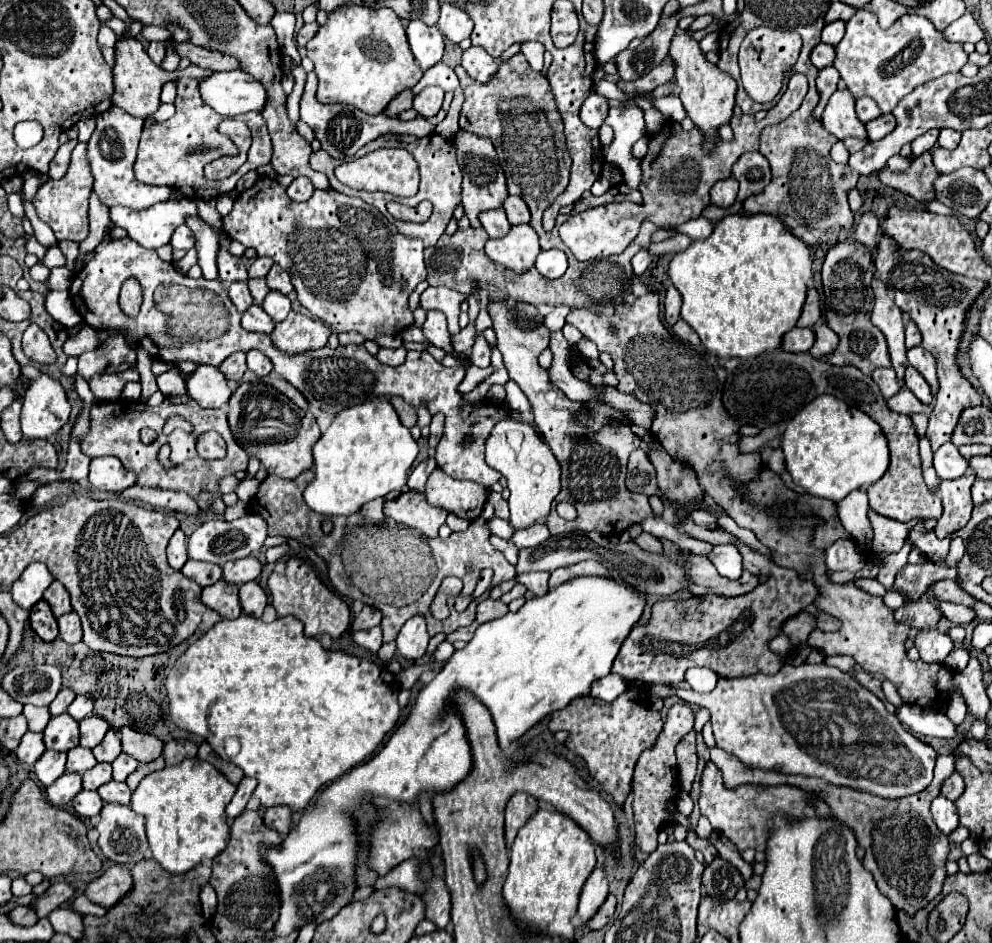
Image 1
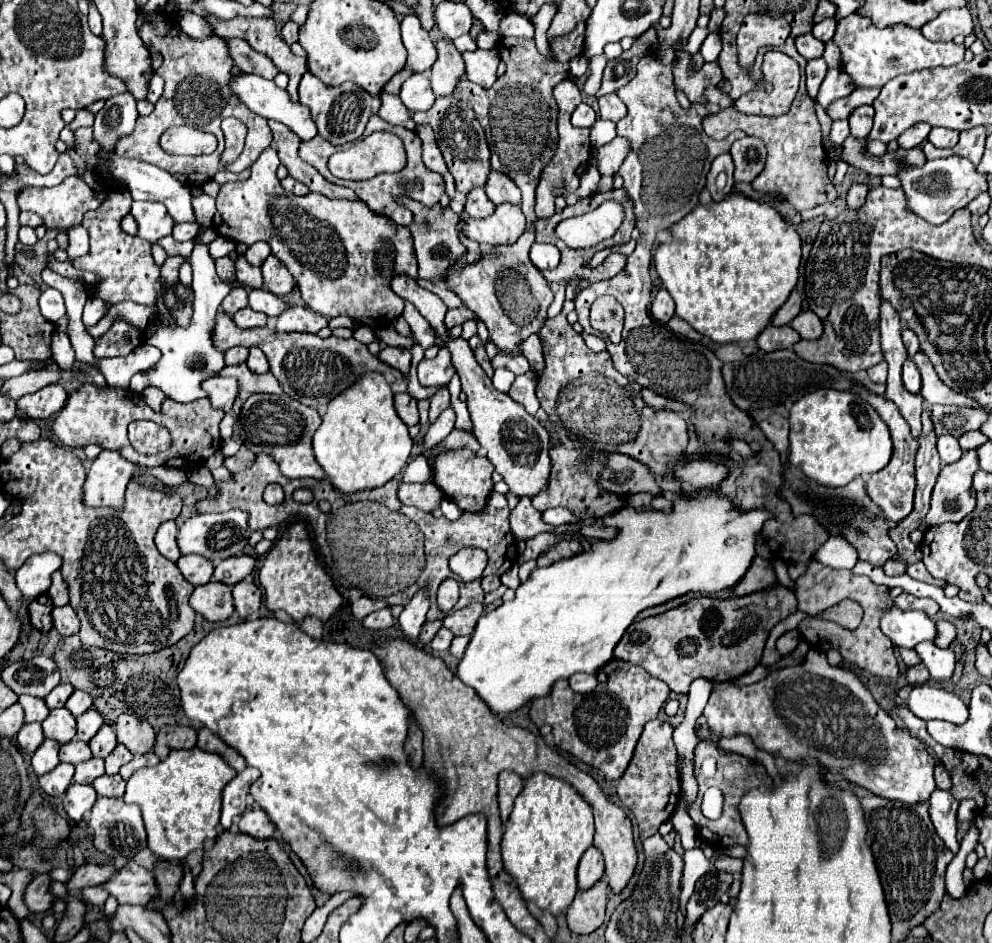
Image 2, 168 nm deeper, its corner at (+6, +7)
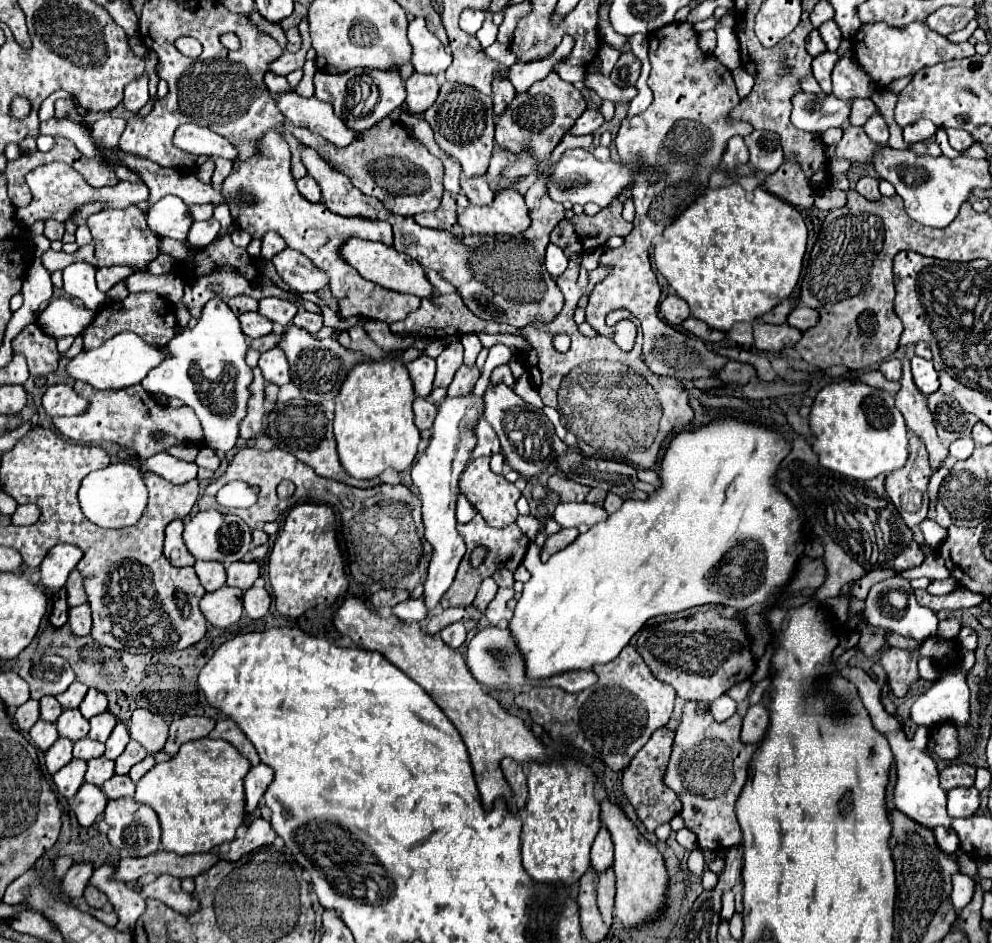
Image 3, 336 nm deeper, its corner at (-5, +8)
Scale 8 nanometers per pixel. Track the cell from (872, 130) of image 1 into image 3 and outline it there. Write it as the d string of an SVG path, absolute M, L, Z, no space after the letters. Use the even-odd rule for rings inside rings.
M856 98L856 100L852 102L850 124L852 124L852 126L864 126L874 112L876 112L876 104L874 104L870 98Z

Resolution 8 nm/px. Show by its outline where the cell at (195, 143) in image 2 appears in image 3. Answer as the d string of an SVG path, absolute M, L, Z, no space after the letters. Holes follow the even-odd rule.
M182 124L182 126L178 126L178 130L174 132L174 146L176 148L180 148L180 150L184 150L184 152L190 152L190 154L196 155L205 155L207 157L214 156L222 156L227 159L233 160L237 164L236 172L232 174L232 176L228 176L226 180L224 180L224 184L222 184L222 194L224 194L224 198L226 198L226 202L230 202L228 206L230 206L230 212L232 212L232 220L234 220L234 224L238 226L238 228L244 228L248 234L252 234L252 238L262 238L266 232L270 232L270 230L274 230L274 232L278 232L282 238L284 238L284 242L286 242L286 246L288 248L294 248L294 250L298 250L298 252L302 252L310 262L314 262L314 266L318 268L318 270L322 270L322 272L326 272L328 274L328 278L330 278L330 282L328 282L328 286L330 286L330 292L332 292L332 298L338 302L338 310L340 310L340 314L342 316L364 316L364 318L372 318L372 320L380 320L380 322L386 322L386 324L394 324L394 322L398 322L398 320L402 320L402 318L406 318L412 310L416 310L418 306L420 306L420 298L416 298L416 296L410 296L410 294L398 294L398 292L392 292L392 290L386 290L386 288L382 288L382 286L378 286L378 284L374 284L374 282L370 282L370 280L366 280L366 278L362 278L360 274L358 274L358 270L354 270L348 262L344 262L344 258L340 256L340 248L342 248L342 242L346 242L348 238L364 238L364 240L376 240L376 242L382 242L382 244L386 244L386 246L392 246L392 238L394 238L394 232L392 232L392 226L388 224L388 222L384 222L384 220L370 220L370 218L362 218L362 216L350 216L350 218L346 218L346 216L340 216L340 214L334 214L334 212L330 212L328 208L326 208L326 204L324 202L308 202L306 198L302 198L300 194L298 194L298 190L296 190L296 182L294 182L294 176L291 173L291 152L290 148L288 148L288 142L278 134L278 132L266 132L264 136L262 136L262 140L258 142L258 152L262 154L262 156L252 156L248 162L237 162L236 160L236 150L234 150L234 146L226 140L226 138L222 138L222 136L218 136L218 134L214 134L212 130L208 130L208 128L200 128L200 126L194 126L194 124ZM242 190L246 190L246 194L250 194L252 196L252 202L248 202L248 204L242 204L240 200L238 200L238 196L240 196L240 192Z

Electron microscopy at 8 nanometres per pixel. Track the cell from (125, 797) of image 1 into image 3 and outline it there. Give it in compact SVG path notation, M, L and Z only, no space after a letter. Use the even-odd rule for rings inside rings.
M114 776L110 778L102 790L108 794L108 798L124 798L124 796L134 796L134 782L130 780L130 776Z

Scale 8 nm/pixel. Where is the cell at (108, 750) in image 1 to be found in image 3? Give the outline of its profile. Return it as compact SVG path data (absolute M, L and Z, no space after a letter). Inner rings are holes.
M118 722L116 728L114 728L114 732L110 734L110 738L106 740L106 752L104 752L104 756L110 758L110 760L116 760L124 752L124 748L126 748L128 742L130 742L128 730L126 730L126 726L122 722Z

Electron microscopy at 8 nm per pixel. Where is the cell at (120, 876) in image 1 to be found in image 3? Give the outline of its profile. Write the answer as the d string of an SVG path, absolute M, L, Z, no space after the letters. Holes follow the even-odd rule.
M162 874L152 884L146 884L142 888L142 896L160 900L170 908L180 910L180 914L192 914L198 908L198 902L194 902L192 894L188 894L180 888L180 880L168 876L168 874Z

